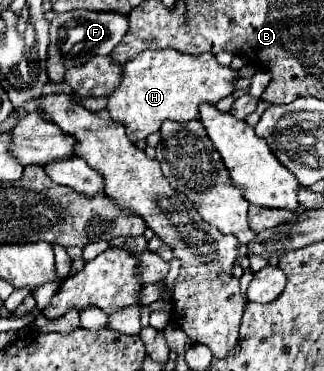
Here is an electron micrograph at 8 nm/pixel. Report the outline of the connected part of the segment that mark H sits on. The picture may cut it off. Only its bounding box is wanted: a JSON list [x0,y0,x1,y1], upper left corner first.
[107,49,257,143]

